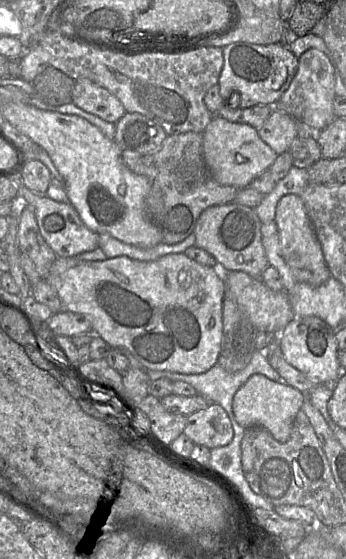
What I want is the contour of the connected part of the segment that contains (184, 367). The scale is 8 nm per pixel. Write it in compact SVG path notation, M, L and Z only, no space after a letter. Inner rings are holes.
M172 253L153 261L127 256L104 260L57 257L46 278L56 290L62 309L88 317L92 331L110 347L127 350L144 368L183 374L200 374L217 363L223 333L222 310L225 292L218 267L202 265L183 253Z

